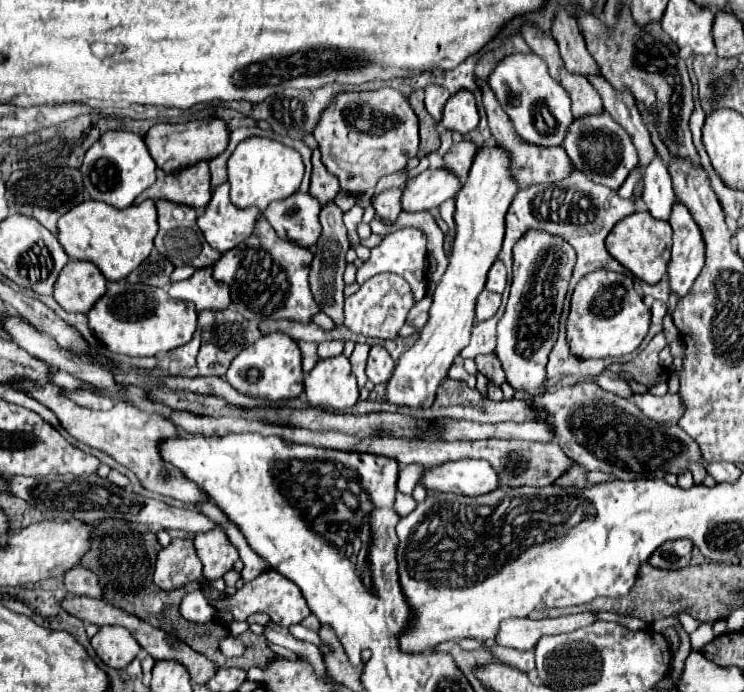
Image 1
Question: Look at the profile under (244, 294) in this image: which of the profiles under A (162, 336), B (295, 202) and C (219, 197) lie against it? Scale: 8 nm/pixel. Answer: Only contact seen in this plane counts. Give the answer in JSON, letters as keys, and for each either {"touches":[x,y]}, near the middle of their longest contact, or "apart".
{"A":"apart","B":{"touches":[279,235]},"C":{"touches":[246,238]}}

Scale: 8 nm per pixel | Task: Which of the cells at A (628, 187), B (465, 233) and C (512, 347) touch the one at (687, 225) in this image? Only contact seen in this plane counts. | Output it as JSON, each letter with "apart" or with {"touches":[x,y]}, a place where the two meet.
{"A":"apart","B":"apart","C":"apart"}

